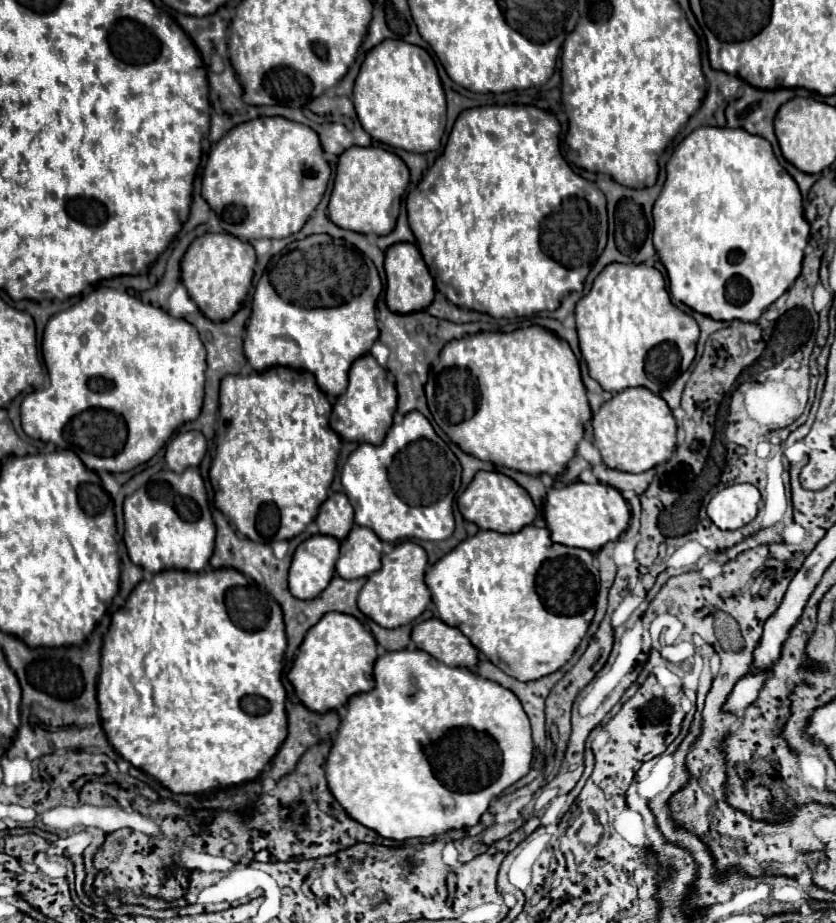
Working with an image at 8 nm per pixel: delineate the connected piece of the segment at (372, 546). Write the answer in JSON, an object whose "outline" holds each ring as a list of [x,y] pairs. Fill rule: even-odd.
{"outline":[[[354,525],[346,539],[340,541],[340,559],[336,563],[336,571],[342,579],[358,579],[366,577],[380,569],[382,541],[378,535],[368,529]]]}

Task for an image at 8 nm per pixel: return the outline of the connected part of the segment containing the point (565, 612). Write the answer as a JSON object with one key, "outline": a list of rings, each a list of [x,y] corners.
{"outline":[[[526,525],[518,533],[498,533],[498,531],[484,531],[484,529],[480,529],[476,535],[466,537],[450,553],[446,553],[438,563],[434,563],[424,579],[426,579],[428,589],[432,591],[432,603],[436,605],[440,619],[444,623],[448,623],[450,627],[460,629],[470,639],[470,643],[482,655],[486,655],[498,669],[502,669],[504,673],[508,673],[510,677],[516,677],[520,681],[534,681],[534,679],[546,677],[550,673],[558,671],[574,655],[576,647],[580,645],[582,637],[586,635],[586,631],[590,627],[590,621],[594,619],[594,601],[596,601],[598,585],[600,585],[600,575],[598,575],[594,553],[590,553],[586,549],[576,549],[576,547],[554,543],[550,539],[550,531],[548,529],[540,529],[540,527],[534,527],[534,525]]]}

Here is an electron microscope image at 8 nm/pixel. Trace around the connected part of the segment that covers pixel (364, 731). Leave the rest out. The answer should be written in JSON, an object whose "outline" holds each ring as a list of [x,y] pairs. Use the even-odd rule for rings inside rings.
{"outline":[[[402,649],[402,651],[392,651],[392,653],[386,653],[386,655],[378,657],[376,665],[374,665],[374,681],[376,681],[376,685],[374,685],[372,691],[366,691],[366,693],[360,693],[360,695],[354,695],[352,699],[348,699],[346,717],[340,723],[340,729],[336,733],[336,739],[332,743],[332,749],[330,749],[326,765],[324,765],[330,793],[344,807],[344,811],[352,819],[356,819],[360,825],[364,825],[364,827],[368,827],[368,829],[376,831],[378,835],[382,835],[386,839],[392,839],[392,841],[406,841],[406,839],[412,839],[412,837],[430,837],[430,835],[446,833],[450,829],[472,827],[472,825],[476,825],[480,821],[480,815],[488,809],[492,797],[498,797],[506,787],[510,787],[512,783],[516,783],[518,779],[522,779],[530,771],[532,749],[534,749],[530,721],[526,717],[520,701],[516,699],[516,695],[512,691],[508,691],[506,687],[500,687],[496,681],[484,679],[484,677],[472,673],[466,667],[444,665],[444,663],[436,661],[432,655],[428,655],[424,651],[418,651],[418,649]]]}

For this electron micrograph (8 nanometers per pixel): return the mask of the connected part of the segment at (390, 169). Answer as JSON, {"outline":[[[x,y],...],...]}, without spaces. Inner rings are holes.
{"outline":[[[350,147],[338,157],[334,189],[330,195],[328,217],[334,225],[356,231],[356,233],[374,233],[386,235],[394,229],[400,197],[408,187],[410,173],[406,163],[392,151],[382,147]]]}

